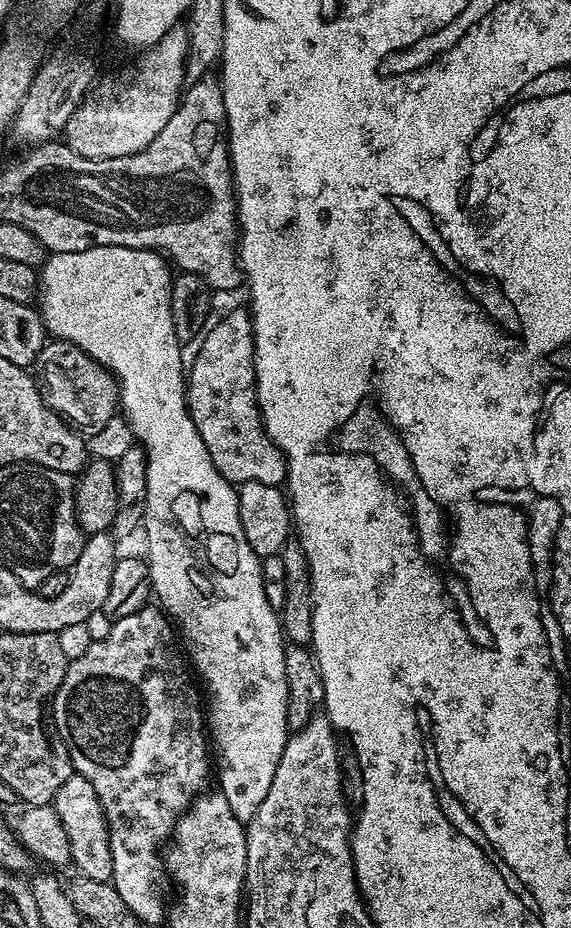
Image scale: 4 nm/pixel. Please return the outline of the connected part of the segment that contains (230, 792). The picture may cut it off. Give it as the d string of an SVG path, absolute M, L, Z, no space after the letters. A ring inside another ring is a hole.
M96 246L81 252L58 252L49 255L38 273L38 311L43 317L45 329L55 339L69 340L71 344L76 344L86 355L97 360L102 367L107 368L116 377L116 383L120 386L119 407L122 409L122 415L132 428L132 435L138 441L139 447L143 448L144 454L148 458L142 533L144 532L145 538L148 539L146 559L152 579L154 600L174 621L182 640L182 635L184 635L184 640L188 643L189 653L187 652L187 655L190 657L191 667L194 669L195 675L202 681L202 688L206 693L206 732L210 737L211 751L214 753L214 776L215 779L216 776L220 779L218 791L226 798L230 810L234 813L234 818L238 818L241 824L247 826L254 818L254 814L258 814L258 806L262 806L262 802L266 799L266 793L270 790L270 782L274 782L274 770L278 770L282 750L290 735L286 722L286 706L288 705L286 662L284 661L286 637L283 628L280 627L277 609L272 608L270 602L266 602L266 590L262 582L261 557L256 556L254 550L250 550L250 542L246 542L246 534L242 530L242 522L238 518L237 489L229 480L222 478L222 474L218 474L218 470L210 458L210 450L206 450L206 442L202 442L202 438L198 434L198 426L194 426L188 413L186 360L182 355L181 342L174 334L176 320L172 316L173 269L161 253L150 248Z

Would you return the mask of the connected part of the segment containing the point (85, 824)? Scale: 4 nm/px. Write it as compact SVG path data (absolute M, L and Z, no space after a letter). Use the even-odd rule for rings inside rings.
M73 774L62 782L54 801L56 816L68 839L72 851L72 864L81 876L89 876L98 882L109 882L112 878L112 854L108 823L104 817L102 806L98 802L98 794L94 794L94 786L86 782L86 778Z

